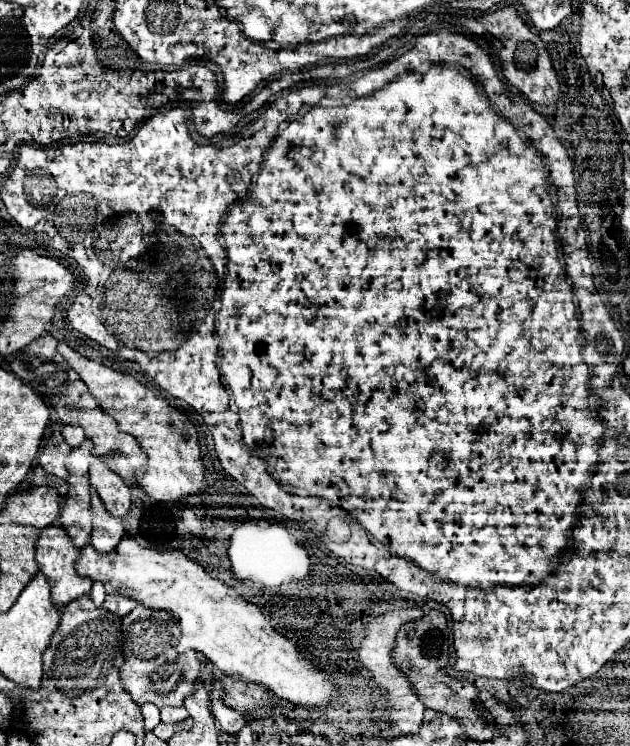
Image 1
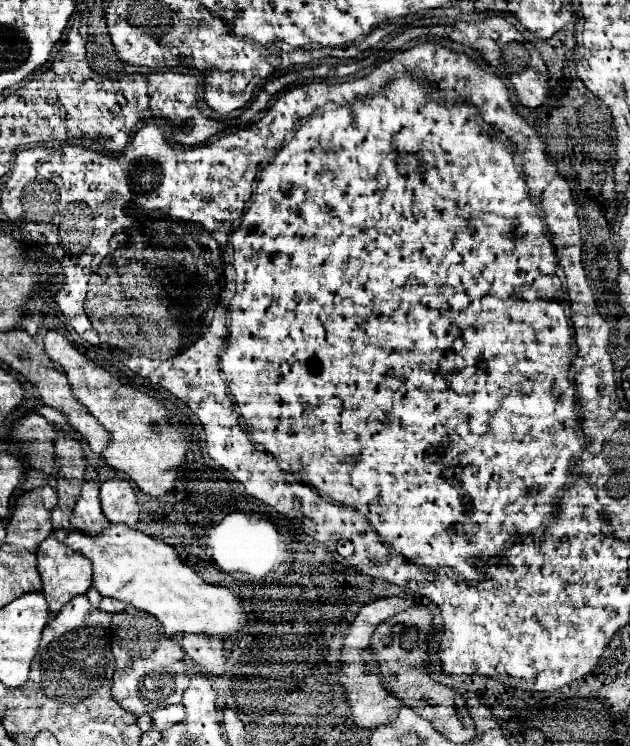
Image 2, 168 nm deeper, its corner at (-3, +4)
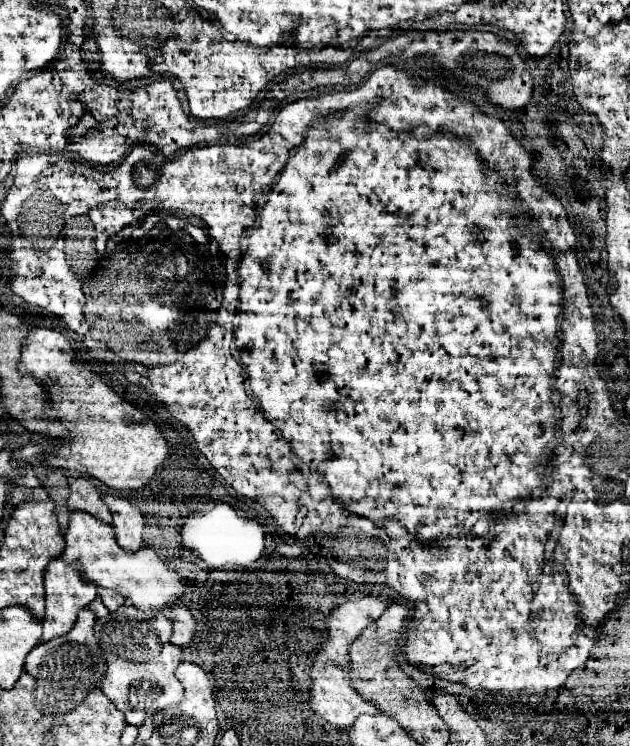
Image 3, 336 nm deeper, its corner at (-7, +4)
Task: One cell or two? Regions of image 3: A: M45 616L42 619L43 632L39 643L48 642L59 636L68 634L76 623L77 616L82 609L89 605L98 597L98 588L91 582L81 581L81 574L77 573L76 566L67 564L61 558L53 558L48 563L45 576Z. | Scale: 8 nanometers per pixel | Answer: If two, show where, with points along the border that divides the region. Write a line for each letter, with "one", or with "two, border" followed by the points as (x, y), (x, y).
A: one

